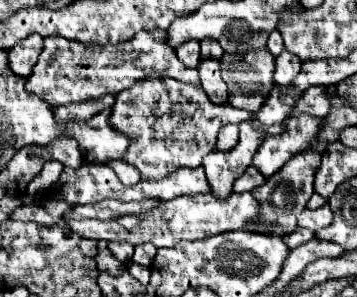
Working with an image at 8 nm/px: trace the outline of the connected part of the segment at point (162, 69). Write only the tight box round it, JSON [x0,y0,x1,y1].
[26,30,198,108]

